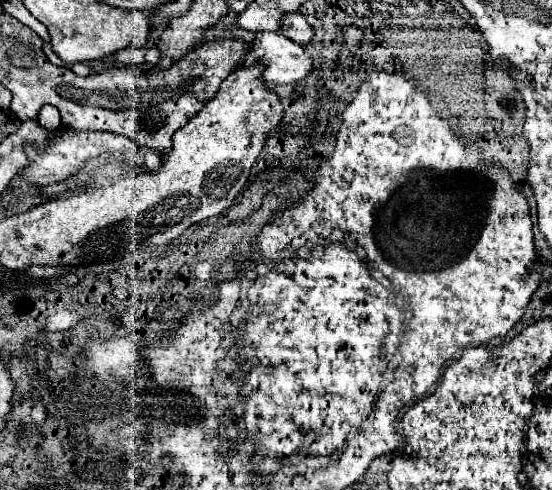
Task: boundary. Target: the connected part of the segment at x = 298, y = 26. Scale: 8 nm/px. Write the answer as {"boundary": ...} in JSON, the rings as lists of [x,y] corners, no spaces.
{"boundary":[[[289,13],[281,19],[281,33],[289,39],[293,39],[299,45],[309,45],[313,41],[313,29],[305,21],[301,13]]]}

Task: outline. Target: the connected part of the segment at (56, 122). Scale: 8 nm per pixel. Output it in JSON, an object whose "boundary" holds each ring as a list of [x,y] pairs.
{"boundary":[[[43,105],[41,111],[39,111],[39,115],[37,115],[37,123],[39,123],[41,127],[45,127],[45,129],[55,129],[55,127],[59,127],[59,125],[61,125],[61,119],[59,119],[57,107],[53,107],[53,105]]]}

